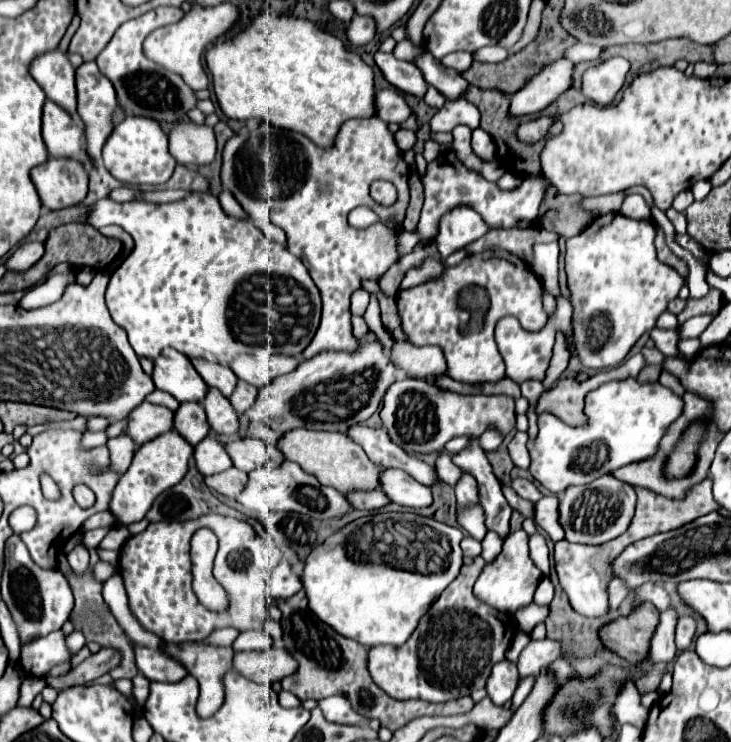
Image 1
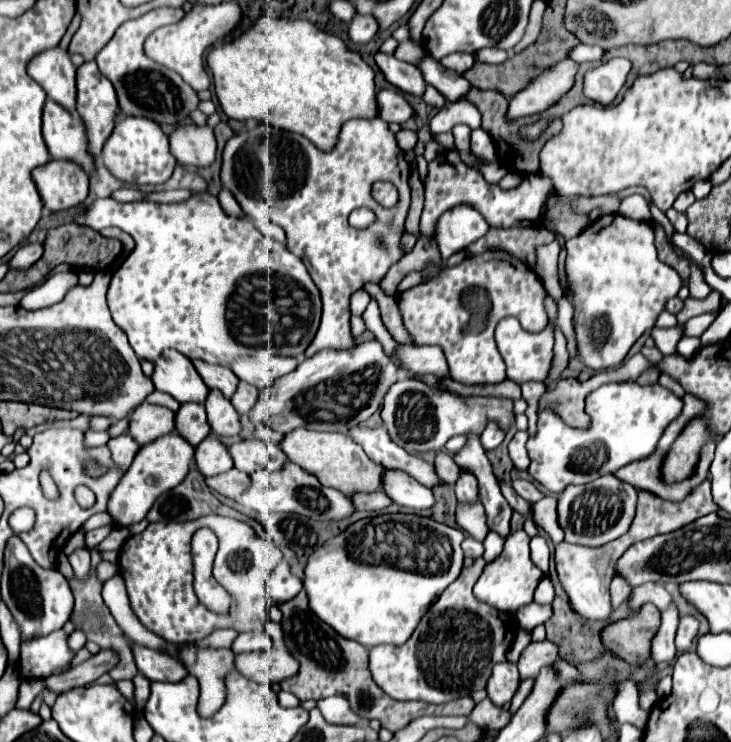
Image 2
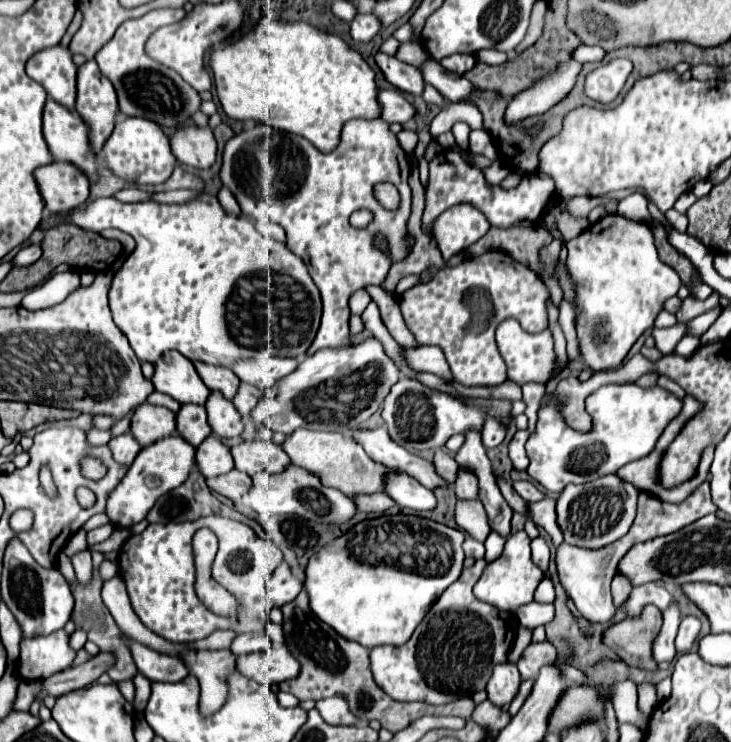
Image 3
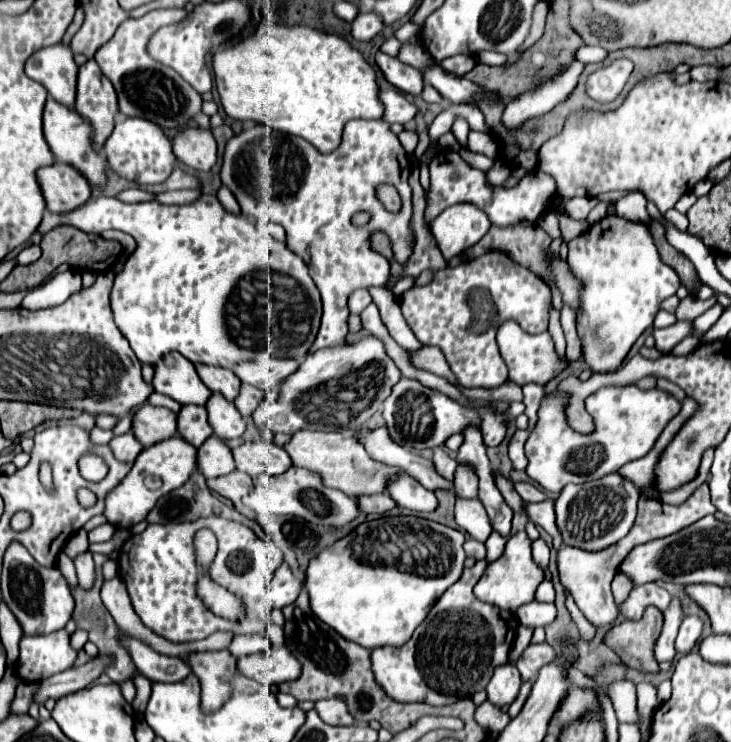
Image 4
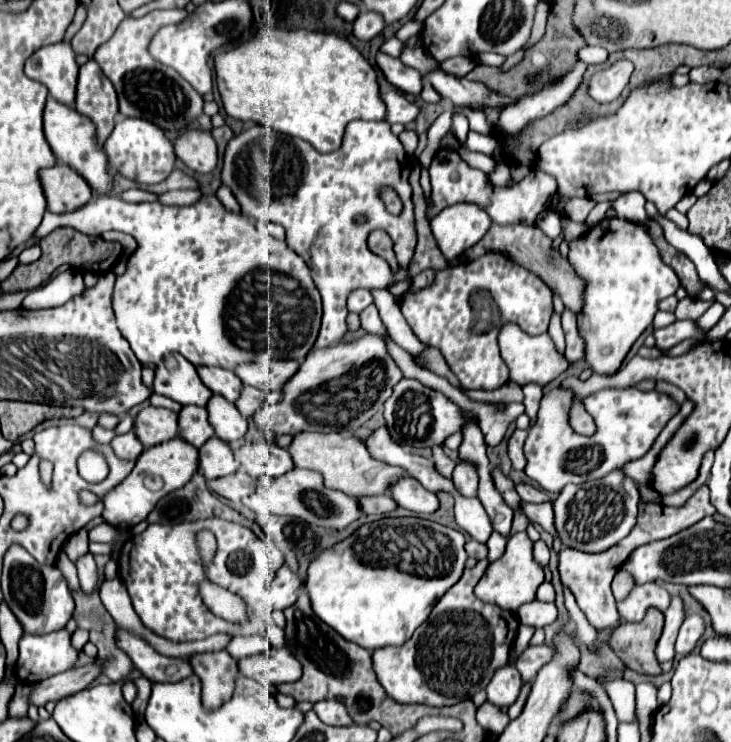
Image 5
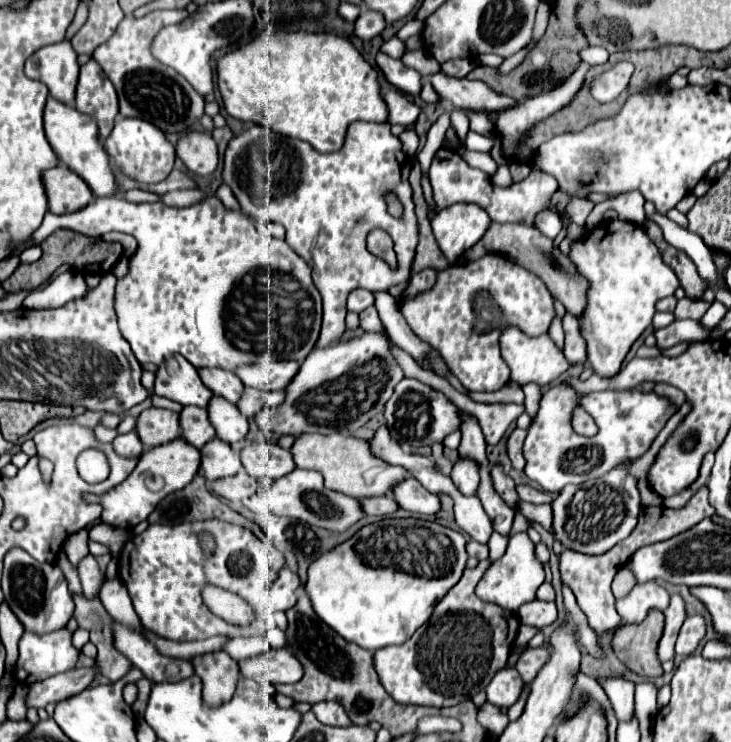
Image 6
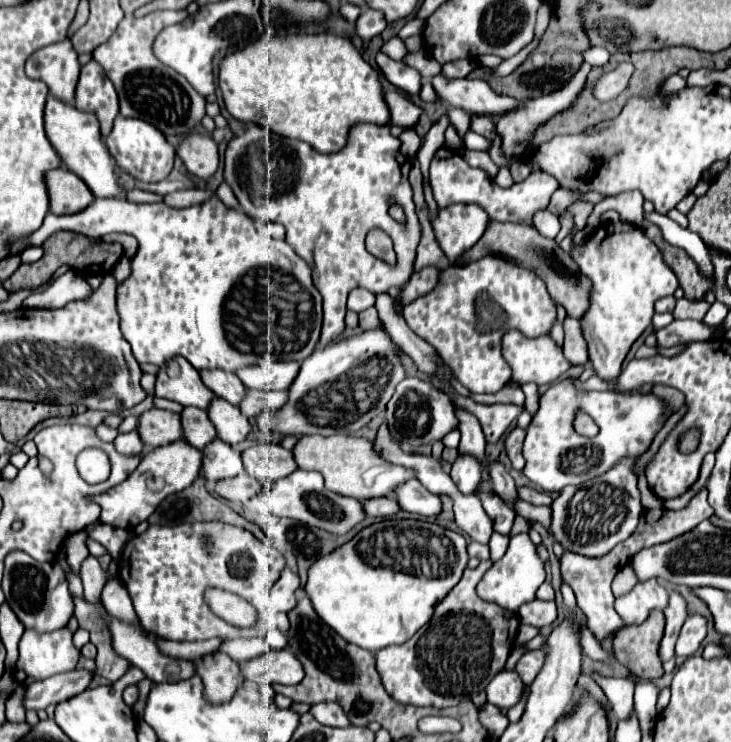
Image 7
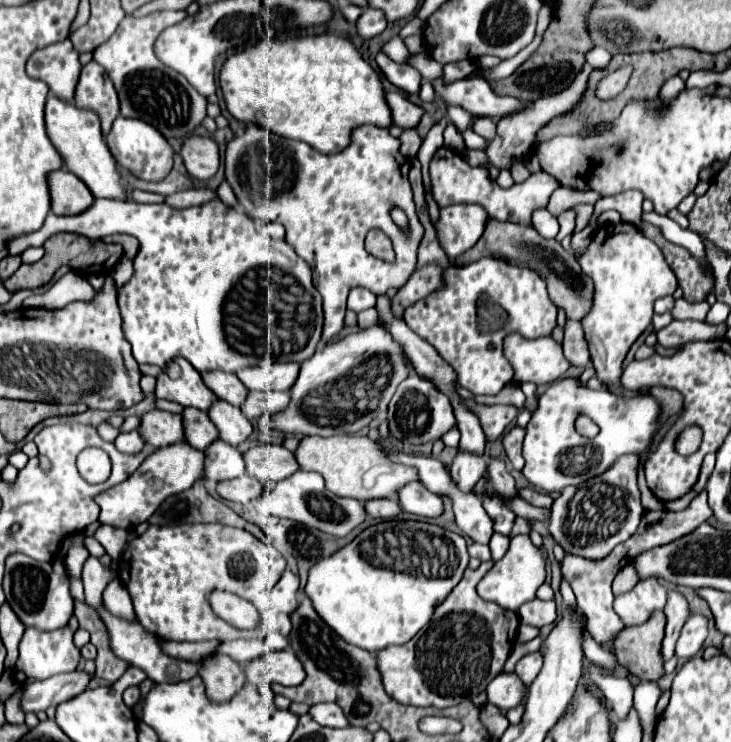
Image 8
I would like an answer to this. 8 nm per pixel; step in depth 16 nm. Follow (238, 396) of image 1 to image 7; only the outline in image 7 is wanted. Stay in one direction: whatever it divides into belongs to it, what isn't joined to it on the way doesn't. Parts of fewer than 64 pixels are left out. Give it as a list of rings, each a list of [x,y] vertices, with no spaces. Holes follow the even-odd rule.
[[[246,388],[246,394],[240,402],[240,412],[248,420],[252,420],[264,408],[280,408],[280,404],[284,404],[284,400],[286,400],[286,392],[260,392],[260,390]]]

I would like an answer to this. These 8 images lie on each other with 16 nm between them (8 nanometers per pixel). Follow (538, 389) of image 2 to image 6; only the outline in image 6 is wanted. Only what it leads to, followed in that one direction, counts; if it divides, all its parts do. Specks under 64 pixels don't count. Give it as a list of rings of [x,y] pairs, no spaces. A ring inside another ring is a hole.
[[[524,384],[522,390],[524,390],[524,396],[526,396],[526,400],[524,400],[526,414],[534,420],[534,416],[536,416],[536,412],[538,412],[538,402],[540,402],[542,390],[540,390],[538,384]]]

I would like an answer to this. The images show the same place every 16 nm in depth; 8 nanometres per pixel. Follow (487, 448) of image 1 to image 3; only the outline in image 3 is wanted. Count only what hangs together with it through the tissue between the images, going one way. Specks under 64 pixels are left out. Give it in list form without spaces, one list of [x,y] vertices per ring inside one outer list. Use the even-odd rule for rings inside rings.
[[[488,418],[486,424],[484,424],[484,430],[482,430],[482,444],[484,448],[496,448],[506,436],[506,430],[502,428],[502,424],[494,418]]]

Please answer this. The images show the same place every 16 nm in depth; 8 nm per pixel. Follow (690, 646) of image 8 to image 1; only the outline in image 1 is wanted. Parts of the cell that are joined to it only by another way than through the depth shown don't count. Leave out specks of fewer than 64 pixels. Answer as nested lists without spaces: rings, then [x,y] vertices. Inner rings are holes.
[[[690,616],[678,618],[678,624],[676,624],[676,646],[678,646],[680,652],[684,648],[690,648],[694,636],[696,636],[696,622],[694,622],[694,618],[690,618]]]

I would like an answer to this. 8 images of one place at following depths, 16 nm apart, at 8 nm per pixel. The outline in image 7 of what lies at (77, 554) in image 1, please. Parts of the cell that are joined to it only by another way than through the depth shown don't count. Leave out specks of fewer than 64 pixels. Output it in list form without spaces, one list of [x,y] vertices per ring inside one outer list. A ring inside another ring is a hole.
[[[88,556],[80,564],[80,580],[84,586],[86,600],[100,600],[100,592],[102,592],[104,584],[108,582],[108,572],[104,568],[100,568],[100,564],[94,556]]]

